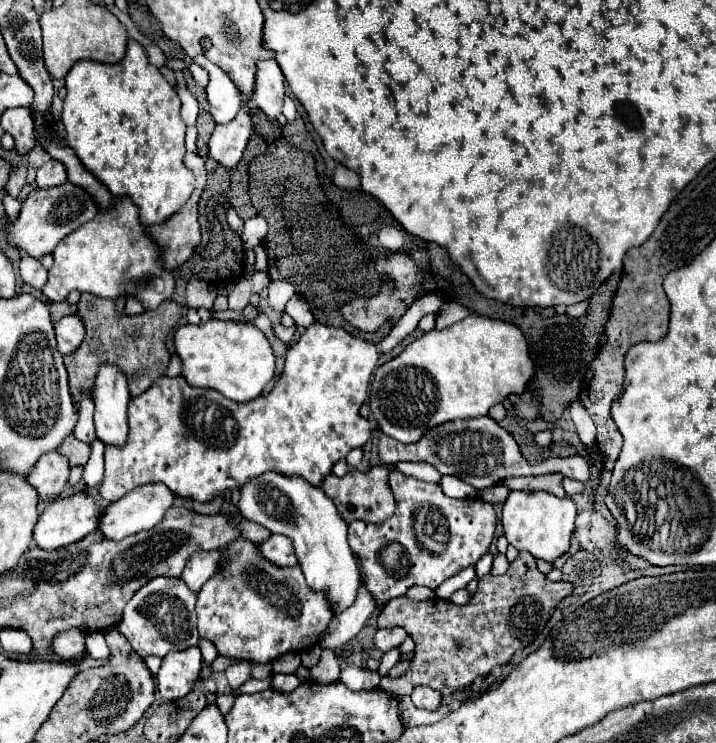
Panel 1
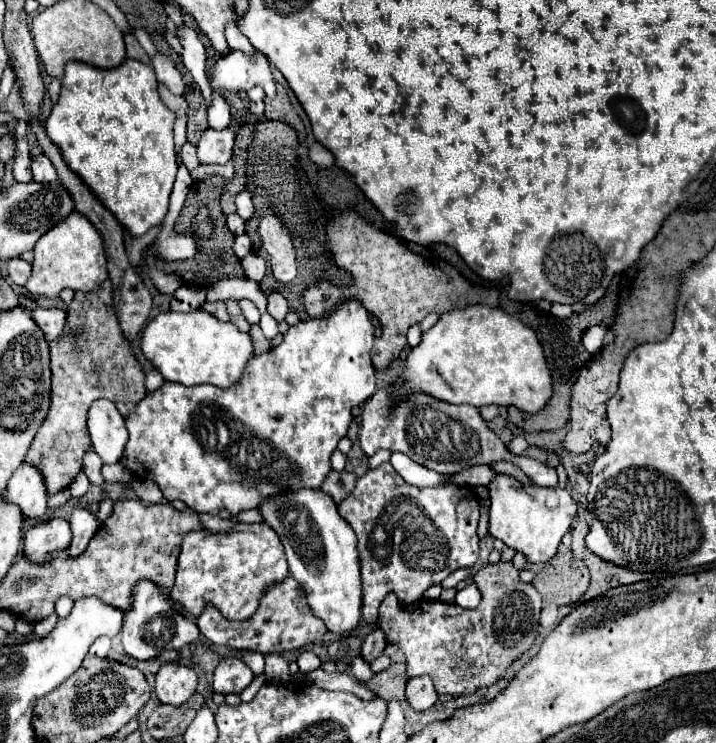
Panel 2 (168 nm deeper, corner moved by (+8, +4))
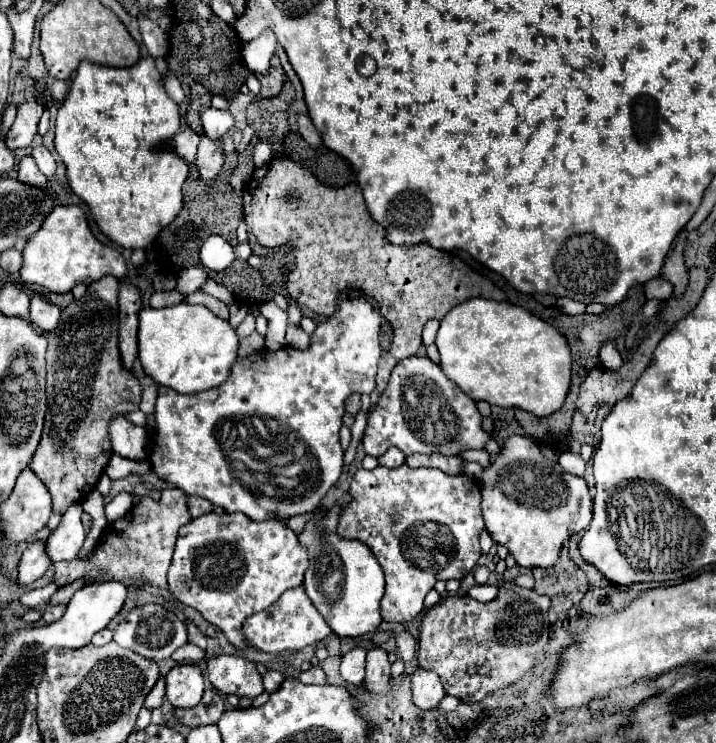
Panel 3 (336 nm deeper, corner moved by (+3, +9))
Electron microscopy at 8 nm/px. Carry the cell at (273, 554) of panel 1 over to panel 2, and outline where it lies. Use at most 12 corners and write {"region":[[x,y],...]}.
{"region":[[267,523],[185,535],[171,589],[197,617],[255,613],[287,577]]}

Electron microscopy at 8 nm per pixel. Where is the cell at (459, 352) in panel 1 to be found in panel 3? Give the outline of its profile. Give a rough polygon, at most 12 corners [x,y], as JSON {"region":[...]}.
{"region":[[520,306],[440,322],[444,374],[476,402],[550,416],[570,346]]}

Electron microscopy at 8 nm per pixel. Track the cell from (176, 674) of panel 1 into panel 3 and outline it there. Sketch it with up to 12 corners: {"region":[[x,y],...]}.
{"region":[[178,664],[166,674],[166,698],[192,708],[204,694],[198,666]]}

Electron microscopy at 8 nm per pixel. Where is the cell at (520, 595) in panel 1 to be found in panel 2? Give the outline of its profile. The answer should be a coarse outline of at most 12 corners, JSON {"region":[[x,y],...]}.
{"region":[[511,563],[475,609],[387,595],[377,625],[439,695],[489,687],[537,639],[541,595]]}

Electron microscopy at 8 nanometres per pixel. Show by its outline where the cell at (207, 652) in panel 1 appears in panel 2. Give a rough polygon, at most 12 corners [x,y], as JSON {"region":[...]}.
{"region":[[221,657],[213,673],[217,693],[241,693],[251,669],[237,657]]}

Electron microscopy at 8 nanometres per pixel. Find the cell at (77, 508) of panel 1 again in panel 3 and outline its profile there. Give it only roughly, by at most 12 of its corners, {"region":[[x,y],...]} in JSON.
{"region":[[32,542],[18,564],[18,586],[30,586],[50,568],[44,542]]}

